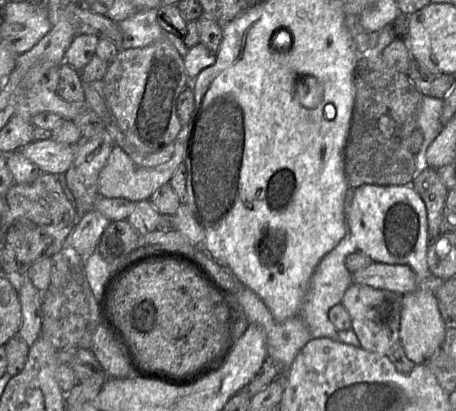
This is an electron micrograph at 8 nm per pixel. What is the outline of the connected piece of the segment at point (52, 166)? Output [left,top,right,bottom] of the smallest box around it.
[19,139,75,175]

